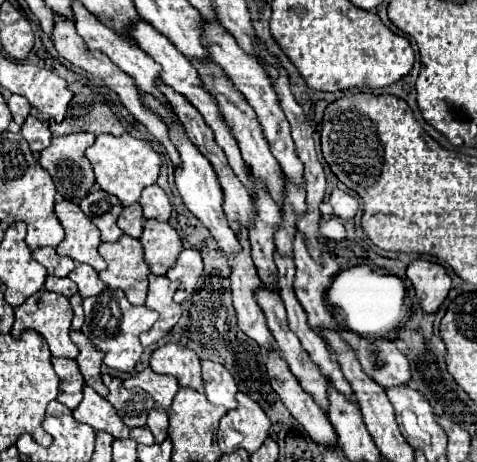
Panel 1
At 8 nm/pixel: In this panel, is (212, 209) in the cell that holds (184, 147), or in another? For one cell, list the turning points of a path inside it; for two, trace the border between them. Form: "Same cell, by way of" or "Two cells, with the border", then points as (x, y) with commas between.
Same cell, by way of (192, 180)

